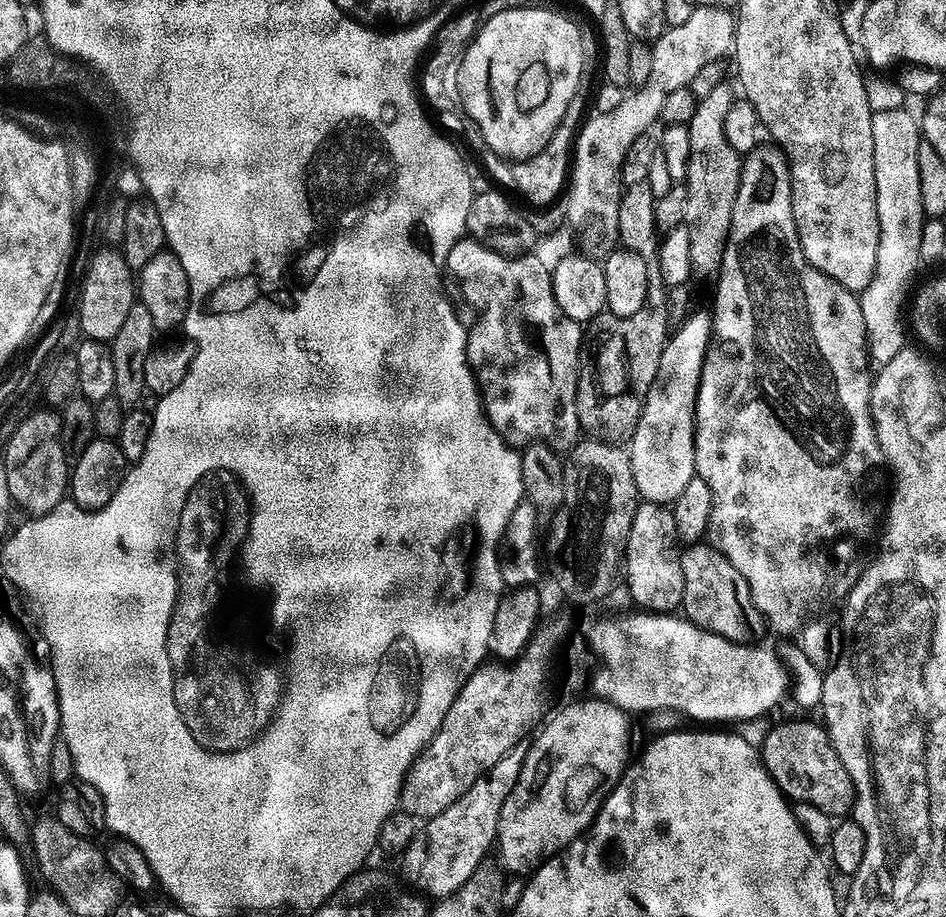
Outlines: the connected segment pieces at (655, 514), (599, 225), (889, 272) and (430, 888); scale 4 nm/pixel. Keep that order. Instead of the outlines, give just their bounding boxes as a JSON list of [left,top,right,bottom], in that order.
[[622,503,683,614],[566,4,737,258],[859,107,926,362],[402,742,529,897]]

